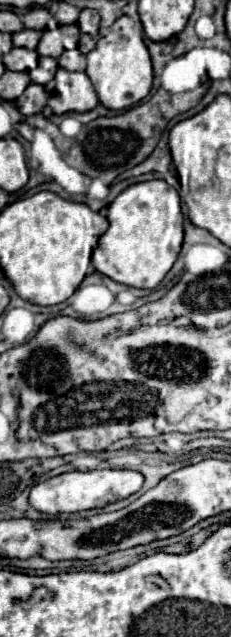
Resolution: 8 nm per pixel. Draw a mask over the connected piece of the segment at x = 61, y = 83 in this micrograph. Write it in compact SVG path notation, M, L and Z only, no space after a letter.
M58 68L54 80L48 82L44 88L48 96L48 106L54 114L88 112L98 106L96 90L86 72L70 72Z

